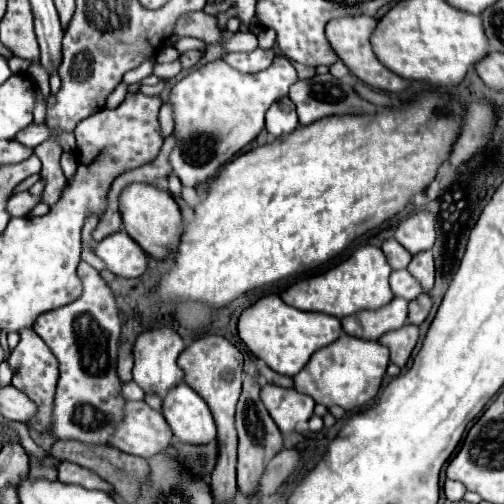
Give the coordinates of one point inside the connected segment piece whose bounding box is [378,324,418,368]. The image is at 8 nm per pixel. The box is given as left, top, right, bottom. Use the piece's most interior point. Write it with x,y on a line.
401,342

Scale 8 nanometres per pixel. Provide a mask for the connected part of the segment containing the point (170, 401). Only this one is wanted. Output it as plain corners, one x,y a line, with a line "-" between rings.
184,382
164,398
162,414
174,436
188,444
206,444
216,438
216,424
208,404

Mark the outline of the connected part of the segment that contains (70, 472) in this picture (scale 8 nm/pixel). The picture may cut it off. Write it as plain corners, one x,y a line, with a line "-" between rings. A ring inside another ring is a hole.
60,462
58,480
66,482
66,484
80,484
80,486
90,488
90,490
104,490
108,494
114,492
114,488
106,480
98,478
98,474
86,470
86,468
78,466
78,464
72,464
72,462

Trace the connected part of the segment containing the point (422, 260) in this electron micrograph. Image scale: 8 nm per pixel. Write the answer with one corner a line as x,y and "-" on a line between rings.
420,252
416,256
412,256
412,262
408,264
408,272
412,272
412,276
416,280
420,280
420,286
424,288
424,292
430,292
434,286
434,260
432,260
432,252

